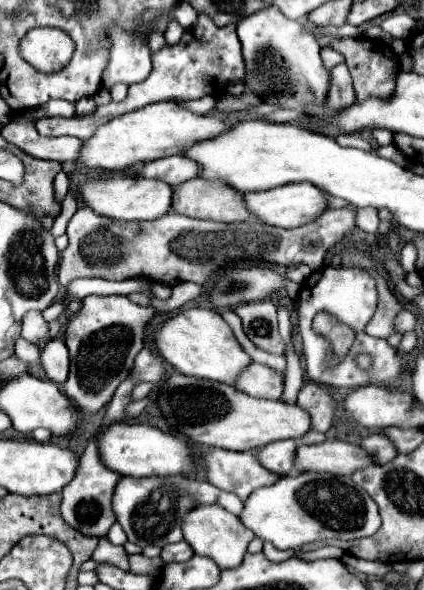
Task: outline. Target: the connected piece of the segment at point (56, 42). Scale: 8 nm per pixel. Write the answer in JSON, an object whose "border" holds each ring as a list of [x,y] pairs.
{"border":[[[33,28],[19,42],[19,54],[41,72],[57,72],[73,56],[73,40],[55,28]]]}

